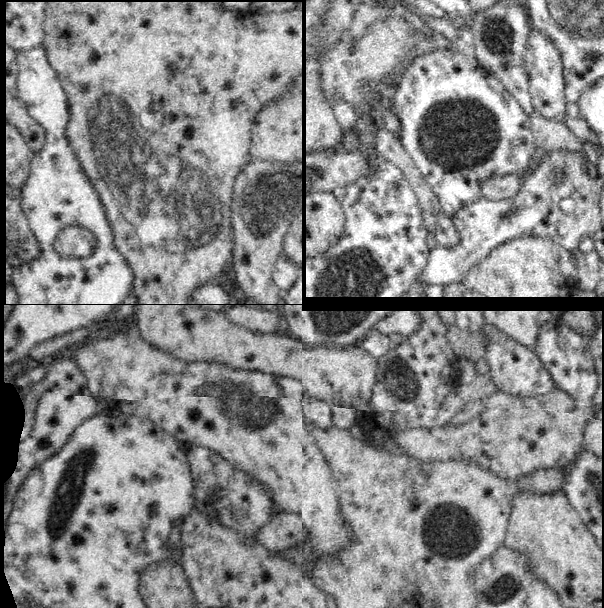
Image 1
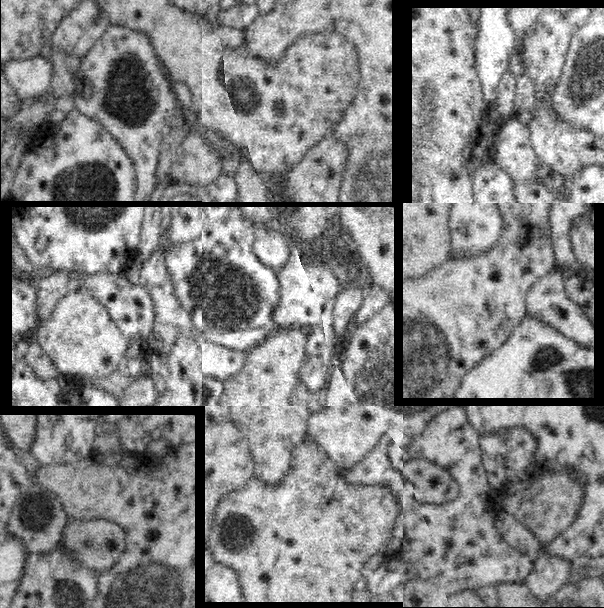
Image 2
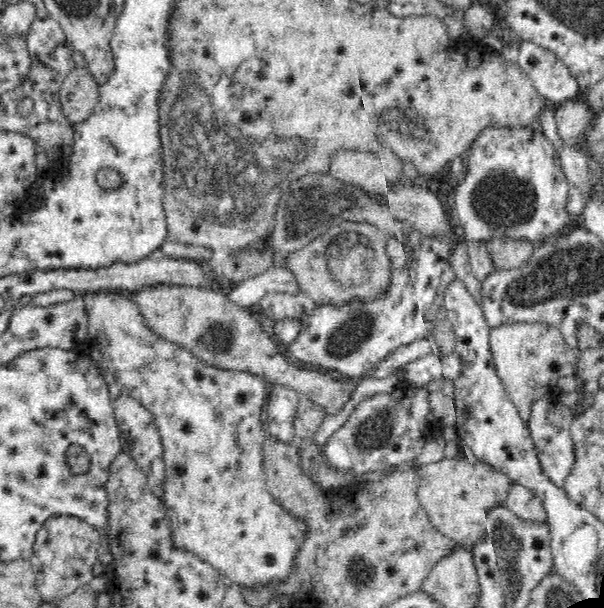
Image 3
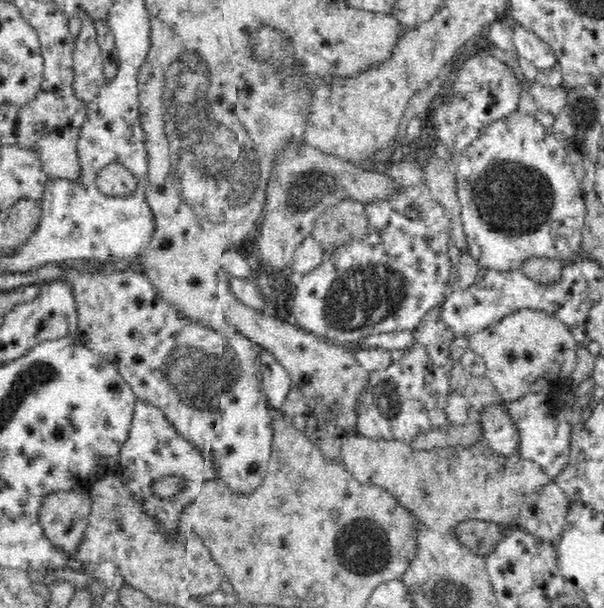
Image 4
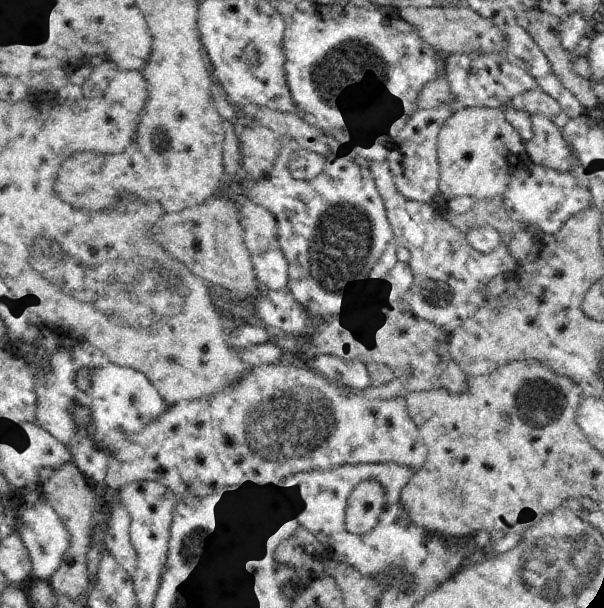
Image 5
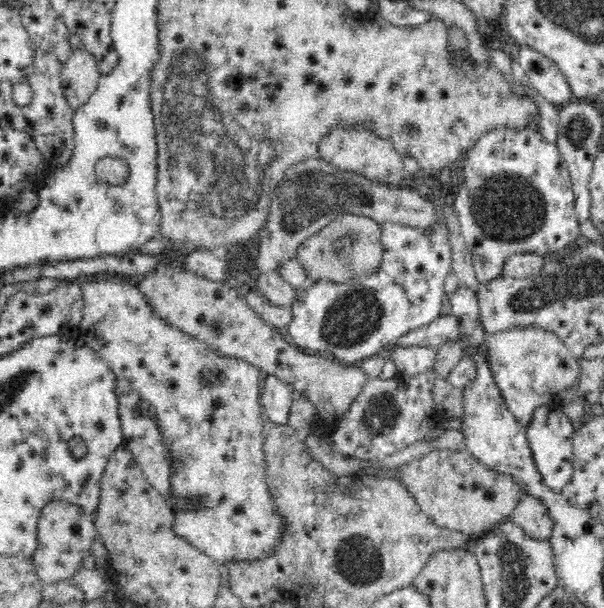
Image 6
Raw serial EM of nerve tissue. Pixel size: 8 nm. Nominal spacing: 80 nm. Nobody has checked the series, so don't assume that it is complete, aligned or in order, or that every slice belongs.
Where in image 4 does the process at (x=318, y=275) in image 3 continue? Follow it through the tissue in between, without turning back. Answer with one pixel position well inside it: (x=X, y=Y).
(x=345, y=220)

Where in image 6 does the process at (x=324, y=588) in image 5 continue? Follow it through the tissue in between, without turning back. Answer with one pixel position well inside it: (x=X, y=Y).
(x=66, y=530)

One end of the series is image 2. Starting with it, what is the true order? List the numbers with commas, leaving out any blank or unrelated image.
2, 5, 4, 1, 6, 3

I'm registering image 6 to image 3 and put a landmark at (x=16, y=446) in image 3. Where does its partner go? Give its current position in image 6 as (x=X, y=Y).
(x=13, y=437)

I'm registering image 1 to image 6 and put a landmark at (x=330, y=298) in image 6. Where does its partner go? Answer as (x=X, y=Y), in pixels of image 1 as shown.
(x=319, y=281)

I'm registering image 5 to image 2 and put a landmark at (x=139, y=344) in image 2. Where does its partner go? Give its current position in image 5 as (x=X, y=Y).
(x=440, y=196)

